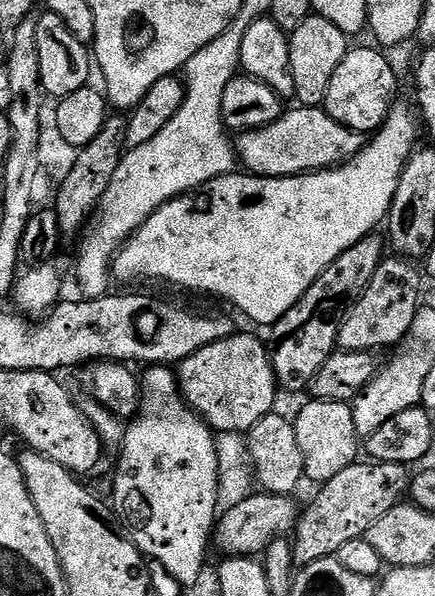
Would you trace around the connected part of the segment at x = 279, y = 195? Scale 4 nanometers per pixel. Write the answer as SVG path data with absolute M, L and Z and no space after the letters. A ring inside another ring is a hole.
M396 104L387 113L382 128L370 135L369 141L359 154L350 158L342 166L333 166L329 170L317 170L314 174L294 174L291 178L256 178L255 175L246 172L232 172L214 178L198 190L166 202L157 212L153 212L153 216L149 216L149 220L145 220L145 224L141 224L141 228L129 241L120 246L115 256L114 281L116 283L168 282L179 290L192 290L195 294L212 294L213 297L236 306L245 317L252 318L257 325L270 328L277 320L281 320L281 316L285 316L285 312L289 312L289 308L293 308L293 304L297 304L297 300L301 300L301 296L305 296L305 292L309 292L317 276L321 276L321 272L325 272L325 268L329 268L329 264L333 264L333 260L337 260L341 252L353 248L357 240L361 240L366 234L378 231L384 225L387 213L390 212L393 204L393 196L397 192L397 184L401 180L401 172L409 156L417 149L415 137L418 134L419 130L415 127L415 118L411 115L410 108Z

